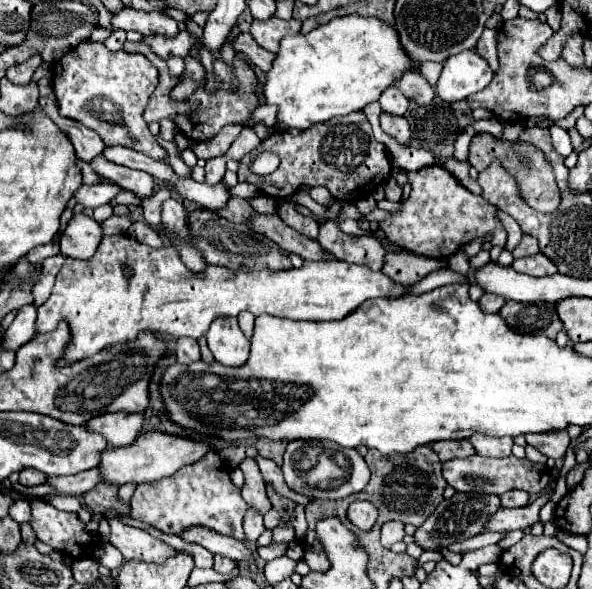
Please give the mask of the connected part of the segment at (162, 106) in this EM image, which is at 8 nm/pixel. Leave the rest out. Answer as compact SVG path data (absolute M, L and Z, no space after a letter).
M126 41L126 43L124 43L124 49L126 49L128 53L142 53L142 55L146 55L146 59L148 59L148 61L158 69L158 73L160 73L160 85L154 89L154 93L152 93L152 97L150 97L146 109L144 109L143 118L147 123L160 121L160 119L170 119L170 121L176 123L176 127L180 129L180 133L184 133L190 141L196 141L196 143L200 143L200 141L210 141L210 139L212 139L222 127L226 127L228 123L250 125L250 127L256 131L256 135L258 135L260 139L266 139L266 137L270 135L270 127L264 127L262 123L252 121L252 111L260 105L260 103L258 103L258 79L256 79L252 67L250 67L244 59L234 57L234 65L232 65L232 67L226 65L222 59L216 59L216 61L214 61L214 75L216 75L216 79L222 83L216 93L208 93L208 91L204 89L204 85L206 85L206 75L204 75L202 83L198 85L198 89L196 89L188 99L184 99L184 101L172 101L172 99L170 99L170 91L172 91L172 87L176 87L176 85L180 83L180 75L178 75L178 77L170 75L168 67L166 67L166 61L160 59L146 43L132 43L132 41Z

